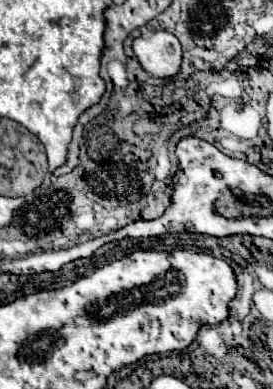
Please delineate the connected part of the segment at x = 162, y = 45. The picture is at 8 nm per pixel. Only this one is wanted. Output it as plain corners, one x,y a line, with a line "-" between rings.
157,30
153,34
135,38
133,52
143,70
155,78
175,76
181,68
181,44
171,32

